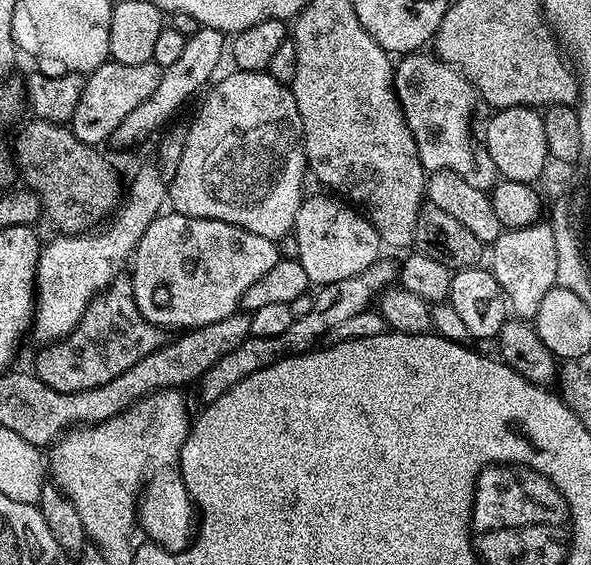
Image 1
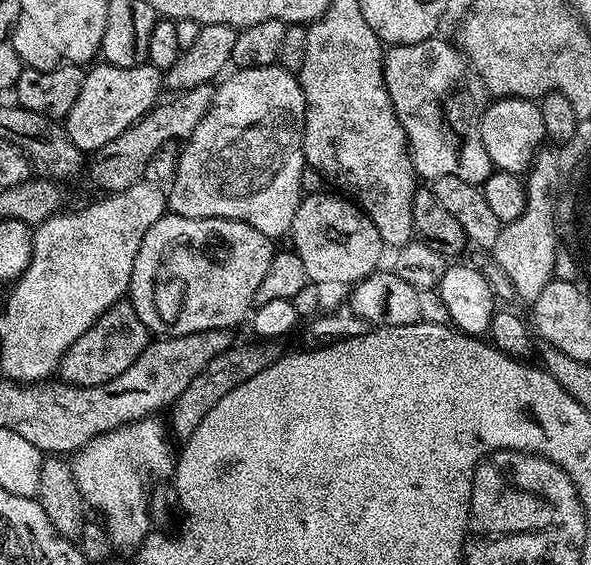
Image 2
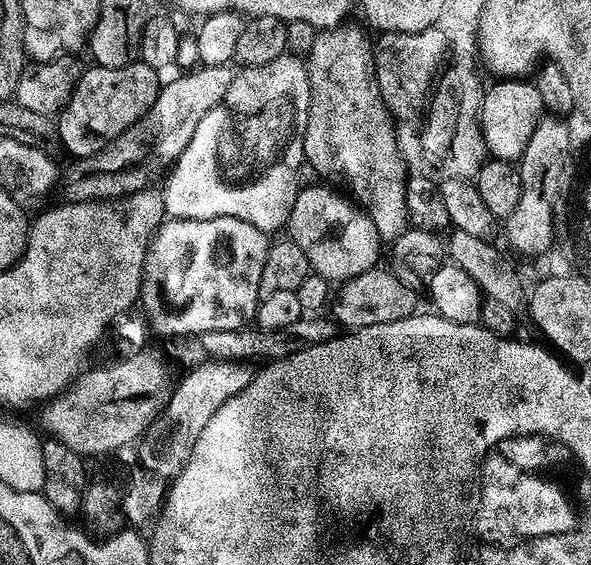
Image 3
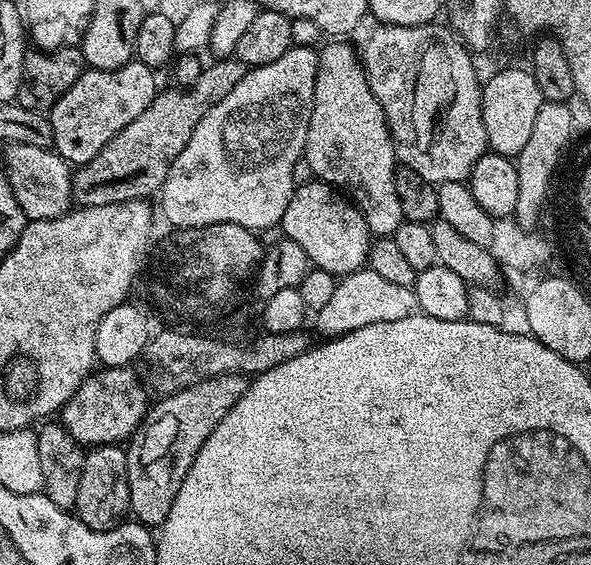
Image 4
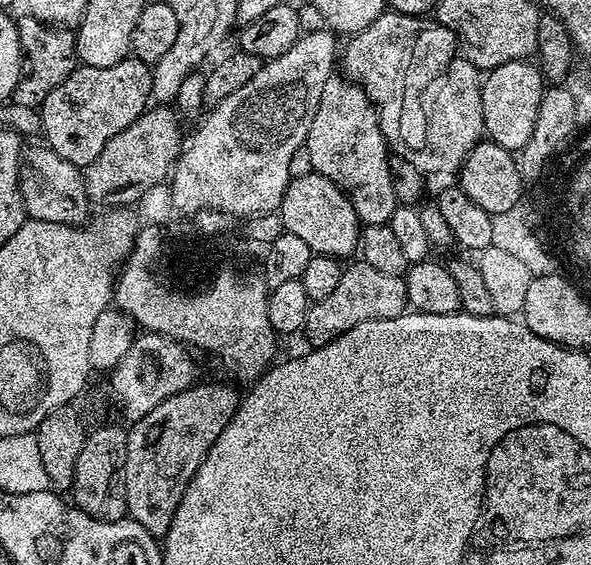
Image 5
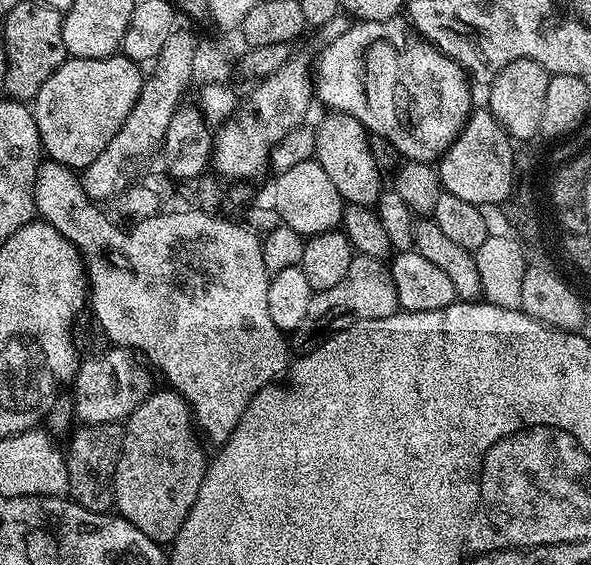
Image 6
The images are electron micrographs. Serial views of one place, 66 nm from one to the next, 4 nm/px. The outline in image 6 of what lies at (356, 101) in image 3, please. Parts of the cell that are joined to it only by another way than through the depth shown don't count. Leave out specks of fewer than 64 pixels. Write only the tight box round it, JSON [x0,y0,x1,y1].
[314,110,382,209]

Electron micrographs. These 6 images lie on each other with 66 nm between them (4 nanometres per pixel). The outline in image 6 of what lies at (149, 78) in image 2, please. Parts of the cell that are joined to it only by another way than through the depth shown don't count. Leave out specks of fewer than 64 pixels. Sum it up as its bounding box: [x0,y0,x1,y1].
[31,54,145,170]

